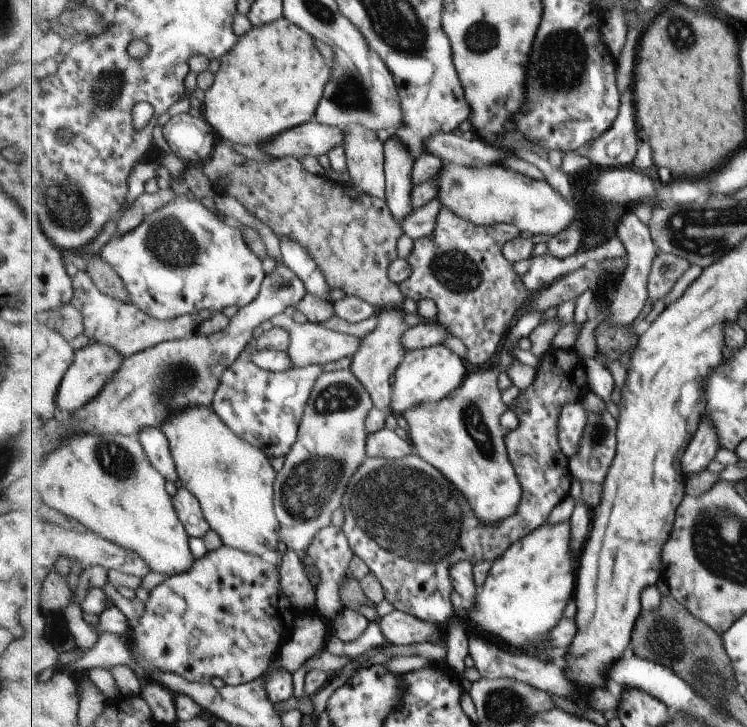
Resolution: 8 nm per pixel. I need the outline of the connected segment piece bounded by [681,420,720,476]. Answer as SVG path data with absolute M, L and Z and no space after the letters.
M705 420L701 422L699 430L691 443L685 456L683 456L683 462L681 462L681 468L687 476L693 476L698 472L703 472L709 467L709 464L715 458L717 450L720 450L718 446L718 437L713 430L712 421L711 424Z

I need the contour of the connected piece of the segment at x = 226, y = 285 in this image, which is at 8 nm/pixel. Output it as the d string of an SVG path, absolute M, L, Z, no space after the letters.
M194 194L192 197L176 196L172 202L148 215L136 230L119 239L114 235L99 254L121 276L133 304L149 317L160 320L195 315L199 310L221 313L230 306L248 306L261 293L266 278L263 262L247 246L243 230L231 226L209 202Z

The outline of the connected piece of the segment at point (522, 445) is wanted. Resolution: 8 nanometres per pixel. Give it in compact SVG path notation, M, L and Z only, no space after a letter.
M551 348L540 358L540 362L537 366L537 375L535 381L530 385L528 390L520 392L519 396L513 400L513 403L509 406L509 409L513 410L518 416L518 427L511 431L507 435L506 444L508 445L509 457L512 460L512 464L516 468L516 474L520 478L522 485L524 486L524 498L522 504L515 515L512 515L509 519L501 522L499 525L486 526L483 525L477 518L469 505L469 500L465 499L465 496L439 471L436 470L429 462L426 462L418 453L407 456L403 459L387 459L384 457L370 457L360 467L360 470L351 475L351 481L348 485L346 496L344 497L344 504L342 505L345 511L345 522L342 529L345 532L346 538L350 543L351 549L355 552L355 555L359 559L363 560L363 563L367 565L370 572L375 575L379 580L382 590L384 592L384 598L396 609L411 615L414 615L417 619L429 622L431 624L445 624L449 622L455 614L455 608L451 604L451 592L455 591L452 584L452 577L450 576L450 565L453 561L471 561L473 564L475 561L481 561L482 559L495 560L499 559L508 549L512 547L514 543L519 540L525 539L530 536L534 531L537 531L540 527L543 527L549 519L549 516L553 513L553 510L569 496L569 490L571 490L571 478L572 473L569 470L568 457L564 454L564 450L561 449L560 444L560 430L559 421L562 407L570 401L580 401L590 391L587 382L587 372L585 372L585 366L583 360L576 355L573 350L558 350Z

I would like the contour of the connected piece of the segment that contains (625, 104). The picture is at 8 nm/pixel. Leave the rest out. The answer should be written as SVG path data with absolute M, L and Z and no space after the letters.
M627 90L622 96L621 115L614 126L591 143L588 149L582 147L577 152L596 167L612 169L633 165L639 144L633 92Z

